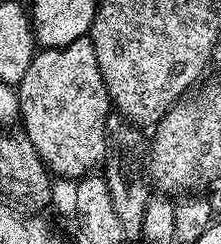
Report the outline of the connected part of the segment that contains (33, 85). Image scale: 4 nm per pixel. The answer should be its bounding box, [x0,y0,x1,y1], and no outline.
[16,37,112,180]

